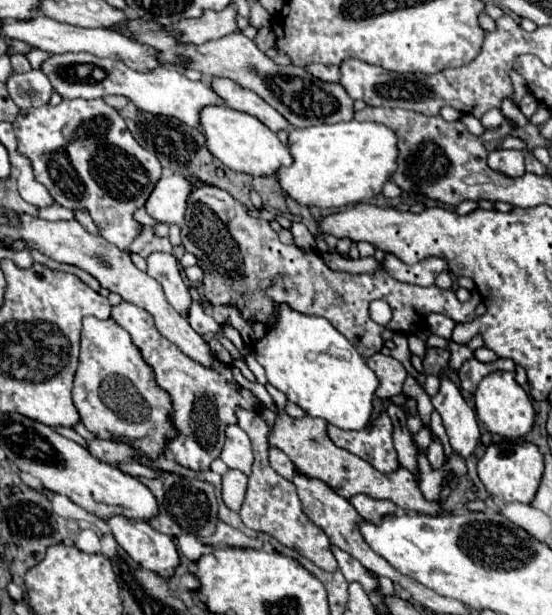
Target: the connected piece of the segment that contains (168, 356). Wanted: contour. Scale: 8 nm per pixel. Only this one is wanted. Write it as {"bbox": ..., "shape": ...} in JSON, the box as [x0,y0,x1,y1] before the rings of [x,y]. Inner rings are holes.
{"bbox":[111,301,261,471],"shape":[[[123,301],[113,307],[111,319],[117,321],[117,325],[121,325],[131,335],[133,345],[141,351],[145,363],[155,371],[157,385],[165,389],[171,397],[173,411],[169,413],[169,421],[175,429],[175,437],[167,439],[167,449],[183,467],[195,471],[209,469],[211,461],[221,455],[225,429],[237,423],[235,409],[243,407],[259,413],[257,405],[261,405],[261,401],[253,395],[253,391],[241,387],[235,381],[231,365],[213,357],[213,361],[217,361],[217,369],[205,369],[203,365],[197,365],[197,361],[193,361],[191,357],[185,357],[185,353],[181,353],[177,345],[161,337],[153,323],[153,317],[145,309]]]}

